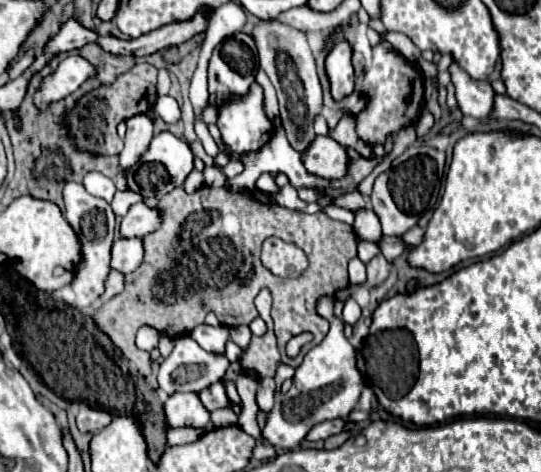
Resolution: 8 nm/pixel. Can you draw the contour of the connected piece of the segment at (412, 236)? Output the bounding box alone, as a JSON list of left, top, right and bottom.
[402,225,424,247]

